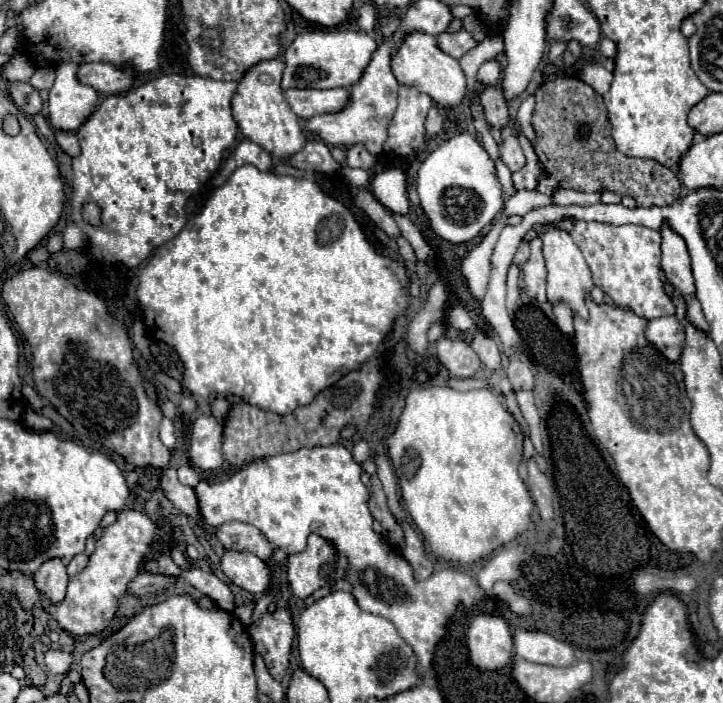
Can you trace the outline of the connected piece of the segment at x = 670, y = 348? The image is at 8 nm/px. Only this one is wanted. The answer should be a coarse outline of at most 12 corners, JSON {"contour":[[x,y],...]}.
{"contour":[[676,316],[648,322],[646,338],[672,362],[680,360],[684,326]]}

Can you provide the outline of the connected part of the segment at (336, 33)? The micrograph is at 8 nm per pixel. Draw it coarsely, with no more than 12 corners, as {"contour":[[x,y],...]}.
{"contour":[[314,30],[284,52],[282,90],[348,88],[376,40]]}

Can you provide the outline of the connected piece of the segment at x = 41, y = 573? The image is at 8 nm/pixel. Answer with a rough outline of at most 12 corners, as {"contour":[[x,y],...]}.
{"contour":[[60,558],[36,570],[36,588],[52,600],[66,596],[68,574]]}

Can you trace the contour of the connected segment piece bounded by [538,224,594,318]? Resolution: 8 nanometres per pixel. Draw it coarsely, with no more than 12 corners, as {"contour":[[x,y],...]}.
{"contour":[[566,230],[538,234],[550,302],[588,318],[590,268]]}

